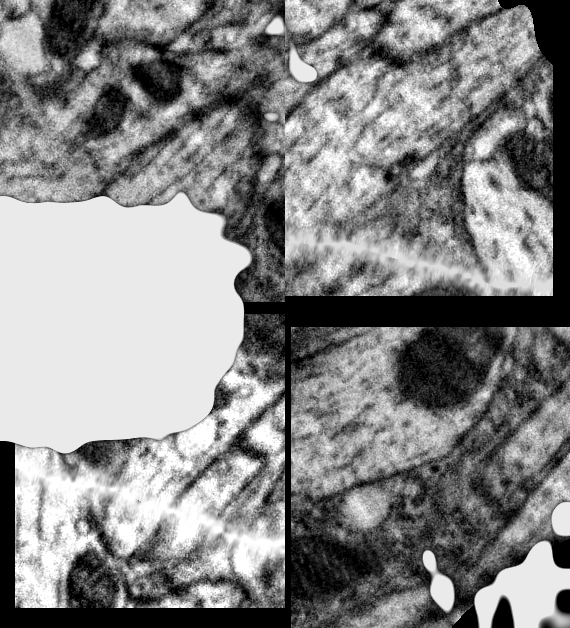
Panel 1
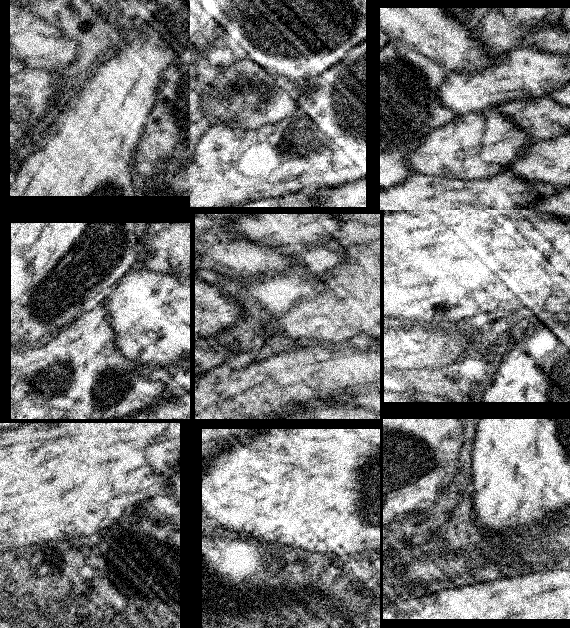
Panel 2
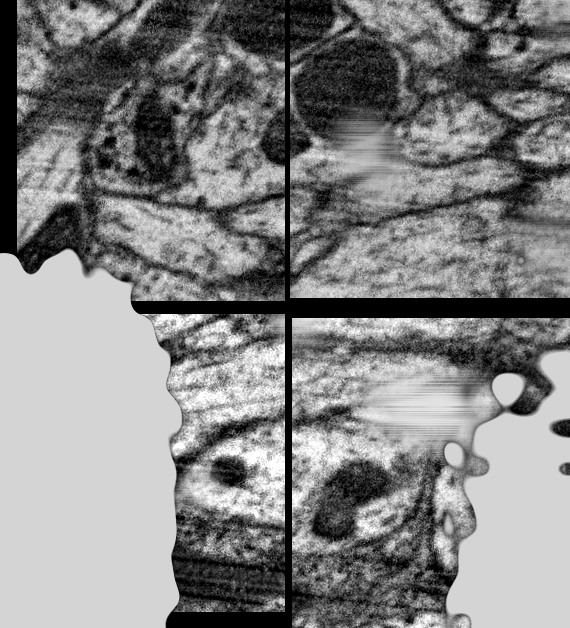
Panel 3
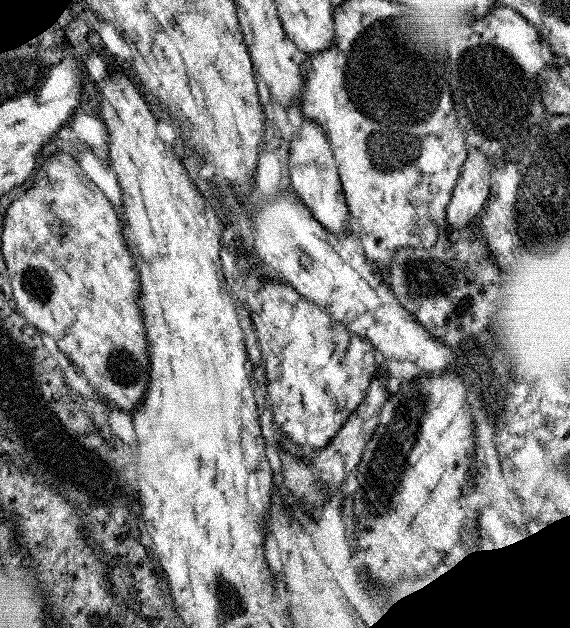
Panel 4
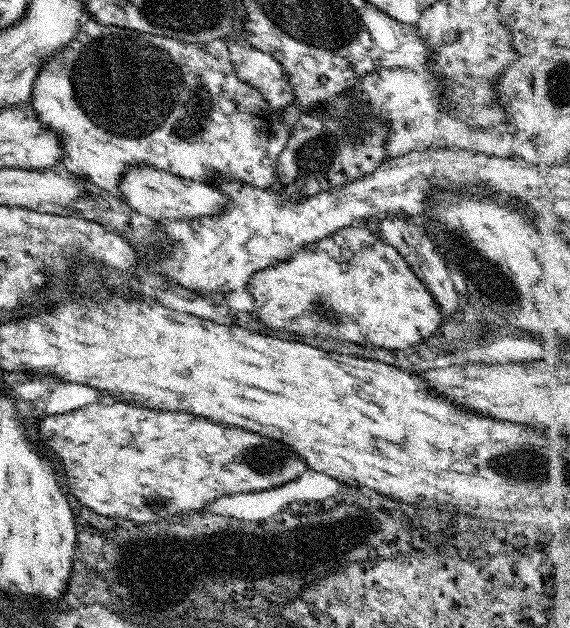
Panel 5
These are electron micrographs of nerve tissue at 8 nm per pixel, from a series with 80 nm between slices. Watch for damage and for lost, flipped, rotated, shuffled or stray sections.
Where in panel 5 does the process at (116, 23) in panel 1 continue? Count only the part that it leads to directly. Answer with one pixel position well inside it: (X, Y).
(351, 288)

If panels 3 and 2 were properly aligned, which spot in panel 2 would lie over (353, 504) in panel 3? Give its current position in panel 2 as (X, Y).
(393, 483)

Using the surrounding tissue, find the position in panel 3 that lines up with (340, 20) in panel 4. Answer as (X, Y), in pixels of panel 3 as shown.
(420, 114)

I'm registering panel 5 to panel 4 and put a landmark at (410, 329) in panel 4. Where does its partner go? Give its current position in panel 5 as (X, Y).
(364, 183)

